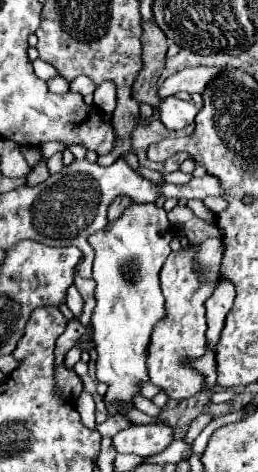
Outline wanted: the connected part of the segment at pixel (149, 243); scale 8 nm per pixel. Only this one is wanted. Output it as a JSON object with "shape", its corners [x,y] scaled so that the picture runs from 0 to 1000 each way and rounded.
{"shape":[[[512,432],[473,462],[341,504],[372,538],[372,653],[357,661],[357,720],[380,746],[372,801],[419,814],[403,856],[434,881],[488,881],[473,860],[519,860],[519,839],[581,805],[566,780],[574,725],[605,682],[643,665],[612,576],[628,547],[667,534],[667,504],[643,449],[605,432]]]}

